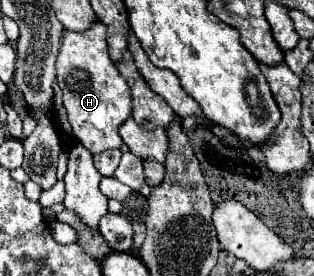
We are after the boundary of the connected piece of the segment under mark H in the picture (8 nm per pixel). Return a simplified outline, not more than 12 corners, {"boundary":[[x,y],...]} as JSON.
{"boundary":[[107,30],[65,32],[57,80],[73,136],[93,154],[121,148],[129,84]]}

